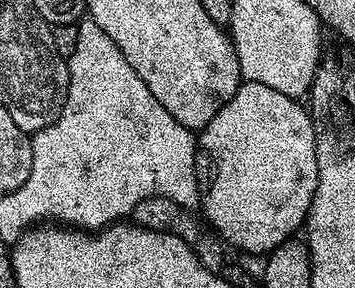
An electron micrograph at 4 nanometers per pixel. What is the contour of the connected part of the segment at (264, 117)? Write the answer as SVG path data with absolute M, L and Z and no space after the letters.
M244 81L238 87L238 91L226 102L206 123L204 129L199 130L196 143L196 174L200 184L200 203L199 208L204 209L202 217L205 222L214 230L221 241L232 245L236 249L241 249L244 255L267 255L276 249L282 242L289 240L296 228L303 226L308 220L308 208L312 205L314 191L318 187L318 155L316 154L316 139L318 136L318 125L314 120L313 114L307 108L300 106L301 102L294 97L282 95L282 91L273 91L270 87L265 87L263 83Z

